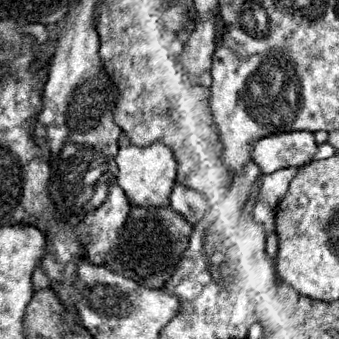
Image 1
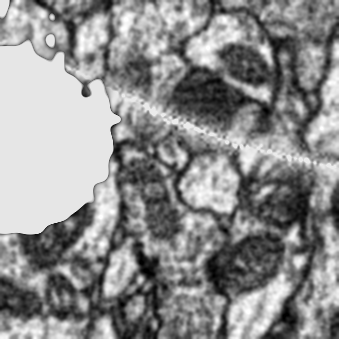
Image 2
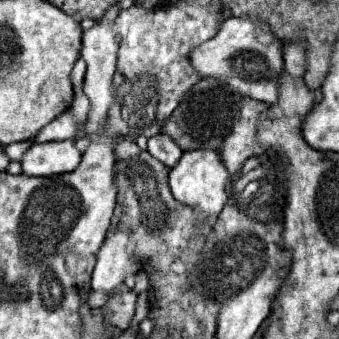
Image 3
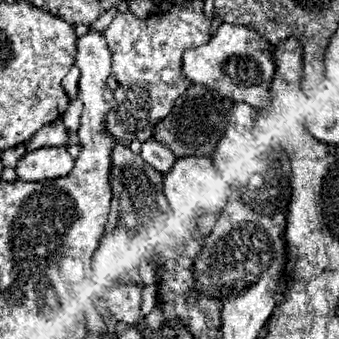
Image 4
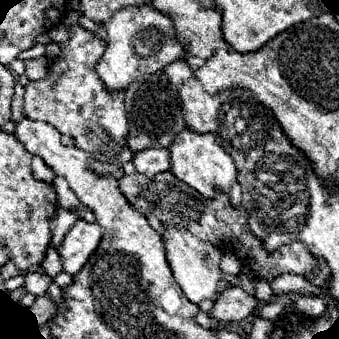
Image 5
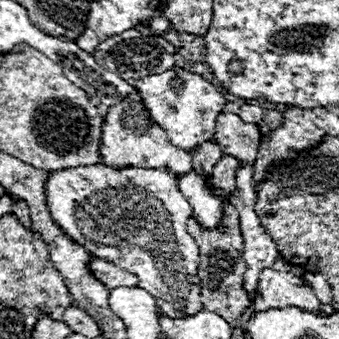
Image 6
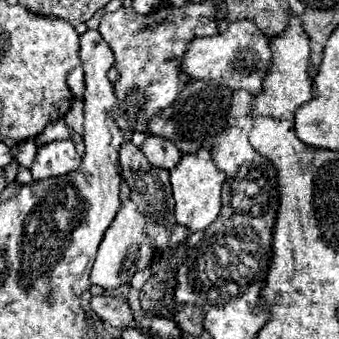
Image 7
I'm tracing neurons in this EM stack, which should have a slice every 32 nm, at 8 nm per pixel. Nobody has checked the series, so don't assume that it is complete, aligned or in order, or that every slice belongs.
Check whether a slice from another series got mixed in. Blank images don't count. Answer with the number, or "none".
6

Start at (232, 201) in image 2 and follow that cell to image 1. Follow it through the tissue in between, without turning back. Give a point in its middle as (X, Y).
(145, 174)

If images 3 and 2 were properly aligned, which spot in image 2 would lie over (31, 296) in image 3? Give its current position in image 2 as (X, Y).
(41, 302)

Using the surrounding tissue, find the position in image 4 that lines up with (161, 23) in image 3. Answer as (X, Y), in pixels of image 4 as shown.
(155, 28)

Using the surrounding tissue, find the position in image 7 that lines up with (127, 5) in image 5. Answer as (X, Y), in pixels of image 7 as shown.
(259, 22)

